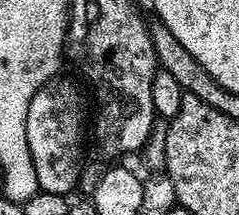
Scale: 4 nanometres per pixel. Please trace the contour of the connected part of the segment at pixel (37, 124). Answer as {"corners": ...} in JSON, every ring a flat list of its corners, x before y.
{"corners":[[54,79,33,96,27,107,27,143,35,163,37,188,40,191,72,194,83,166,81,140,85,137,85,105,69,81]]}

